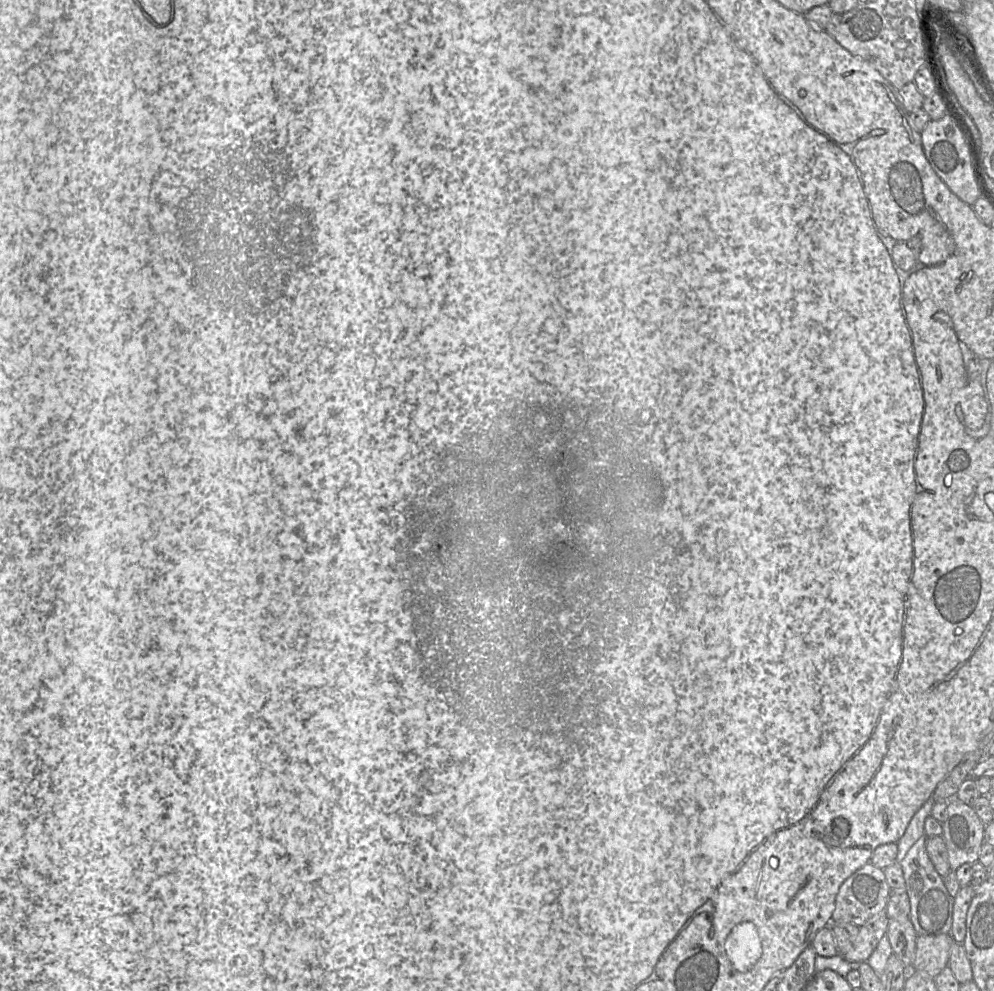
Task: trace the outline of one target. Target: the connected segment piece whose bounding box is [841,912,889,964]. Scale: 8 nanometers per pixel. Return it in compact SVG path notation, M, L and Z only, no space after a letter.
M881 912L864 926L859 926L858 935L852 946L841 956L851 963L860 964L866 962L879 941L886 936L888 924L886 913Z

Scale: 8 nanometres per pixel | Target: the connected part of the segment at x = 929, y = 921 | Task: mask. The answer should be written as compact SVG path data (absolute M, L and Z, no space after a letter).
M926 838L916 841L900 862L910 902L911 920L918 936L950 935L954 897L948 892L943 877L936 871L925 847Z

